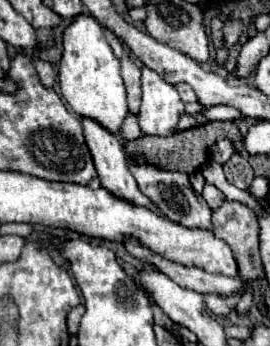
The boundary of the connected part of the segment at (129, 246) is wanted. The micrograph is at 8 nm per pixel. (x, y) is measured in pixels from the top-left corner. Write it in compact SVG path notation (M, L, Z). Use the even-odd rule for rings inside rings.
M125 238L125 250L141 260L147 260L155 264L165 276L169 276L173 282L177 282L181 288L199 292L199 294L217 294L217 296L231 296L231 294L243 294L243 282L241 278L229 278L219 274L209 274L201 268L187 268L183 264L171 262L147 248L143 248L135 238Z

